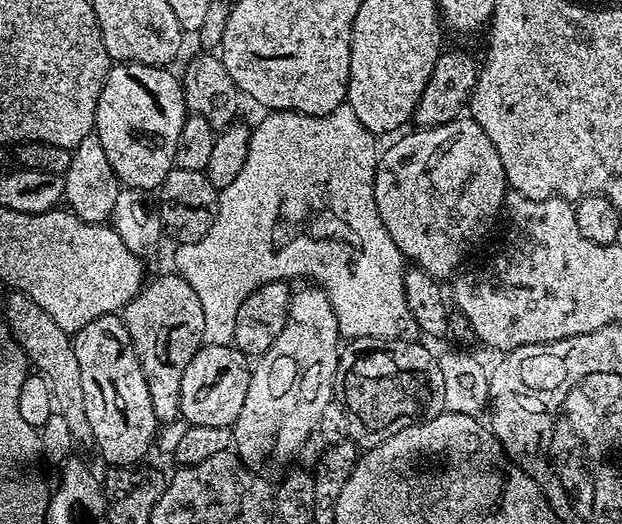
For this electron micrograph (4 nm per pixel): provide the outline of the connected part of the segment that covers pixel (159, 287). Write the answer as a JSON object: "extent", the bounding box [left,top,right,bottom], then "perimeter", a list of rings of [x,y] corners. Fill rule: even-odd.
{"extent":[120,274,204,425],"perimeter":[[[169,274],[151,283],[149,280],[120,315],[144,369],[148,393],[152,397],[152,409],[162,425],[179,418],[181,381],[188,363],[203,347],[204,337],[204,309],[200,305],[200,297],[196,297],[192,285],[188,285],[181,275]]]}

